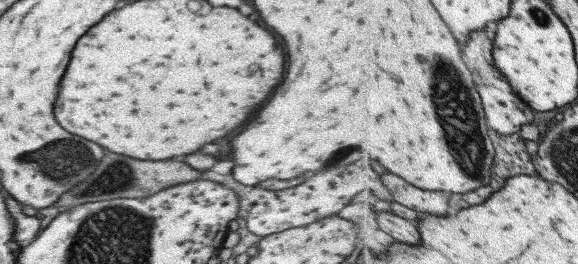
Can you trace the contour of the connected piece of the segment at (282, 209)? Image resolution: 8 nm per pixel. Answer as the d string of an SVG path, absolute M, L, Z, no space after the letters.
M355 164L345 166L345 168L321 170L315 176L311 176L309 180L305 180L303 184L296 184L287 190L257 188L258 185L243 186L243 184L235 182L231 174L221 175L211 170L203 172L201 179L219 182L219 184L235 190L235 194L239 198L239 218L245 219L249 232L263 237L289 230L289 228L307 226L321 218L337 215L339 210L347 206L354 196L361 195L359 194L361 190L375 190L371 194L382 192L381 186L375 188L379 182L379 174L373 170L373 166L371 166L371 170L365 170L365 166L355 166Z

